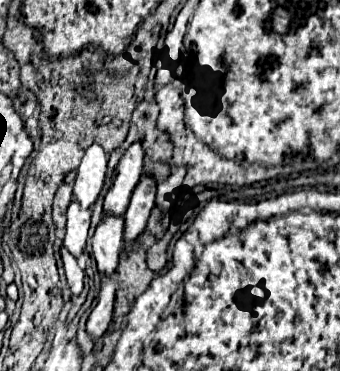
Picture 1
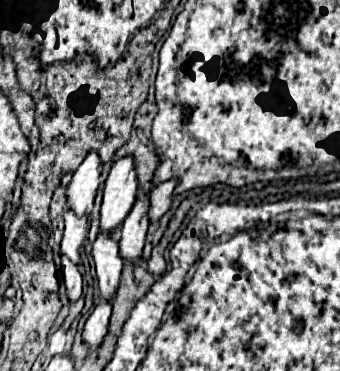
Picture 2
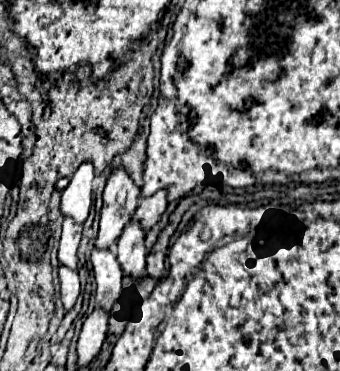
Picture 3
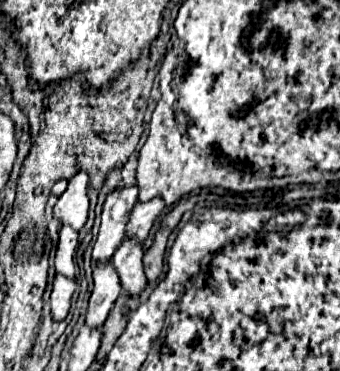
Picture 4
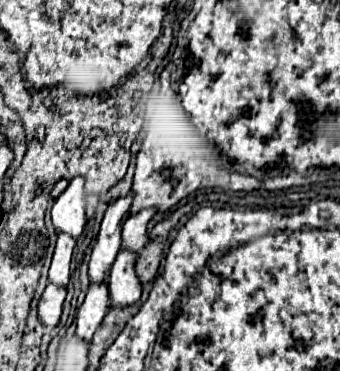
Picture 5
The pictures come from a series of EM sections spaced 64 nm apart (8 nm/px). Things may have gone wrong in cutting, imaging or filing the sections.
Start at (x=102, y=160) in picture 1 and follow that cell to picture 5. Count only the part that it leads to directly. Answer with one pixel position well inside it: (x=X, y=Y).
(x=69, y=213)

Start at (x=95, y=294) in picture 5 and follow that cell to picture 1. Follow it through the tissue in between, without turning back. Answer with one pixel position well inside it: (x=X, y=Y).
(x=108, y=237)

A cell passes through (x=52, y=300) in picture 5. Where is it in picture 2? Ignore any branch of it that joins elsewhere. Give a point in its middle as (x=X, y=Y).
(x=73, y=281)

